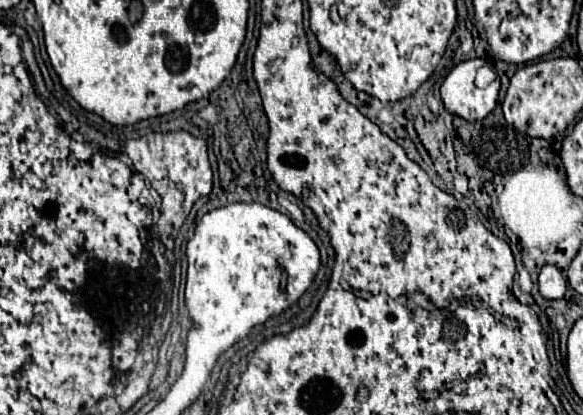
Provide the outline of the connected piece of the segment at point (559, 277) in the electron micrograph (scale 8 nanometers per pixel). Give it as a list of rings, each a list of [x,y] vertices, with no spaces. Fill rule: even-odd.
[[[546,265],[540,271],[540,295],[544,299],[562,299],[566,293],[566,279],[554,265]]]

